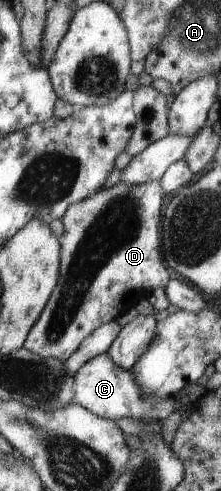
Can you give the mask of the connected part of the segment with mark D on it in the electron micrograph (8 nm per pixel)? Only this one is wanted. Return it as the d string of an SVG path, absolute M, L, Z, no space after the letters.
M159 180L147 182L141 186L132 186L130 183L120 181L113 187L108 189L101 188L95 195L83 201L75 202L68 207L67 213L61 218L64 225L64 232L59 239L62 244L60 249L60 279L59 282L57 282L56 289L53 290L49 296L47 305L43 308L39 319L37 319L35 325L31 327L31 331L28 333L28 339L24 343L23 348L33 352L35 355L44 358L55 358L64 362L83 345L84 339L87 338L89 334L92 334L93 331L115 320L121 313L125 313L127 309L133 307L139 300L148 299L155 288L161 287L161 289L163 289L168 285L169 273L167 273L167 269L163 267L161 253L159 253L159 245L163 245L162 235L159 235L159 227L157 227L157 225L159 225L159 219L161 219L161 207L163 207L163 190L164 188L161 187Z

